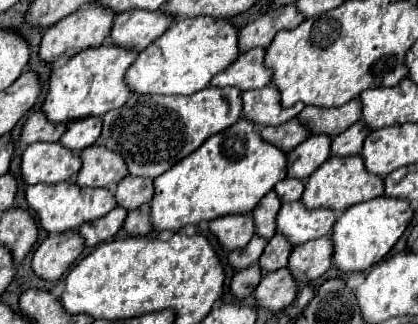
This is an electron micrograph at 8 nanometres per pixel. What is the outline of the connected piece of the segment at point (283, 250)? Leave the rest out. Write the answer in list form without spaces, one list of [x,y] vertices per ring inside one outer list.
[[[275,234],[267,242],[267,246],[265,246],[265,250],[263,250],[261,258],[259,258],[259,268],[263,272],[273,272],[273,270],[285,268],[289,252],[291,252],[291,244],[287,242],[287,238],[281,236],[281,234]]]

